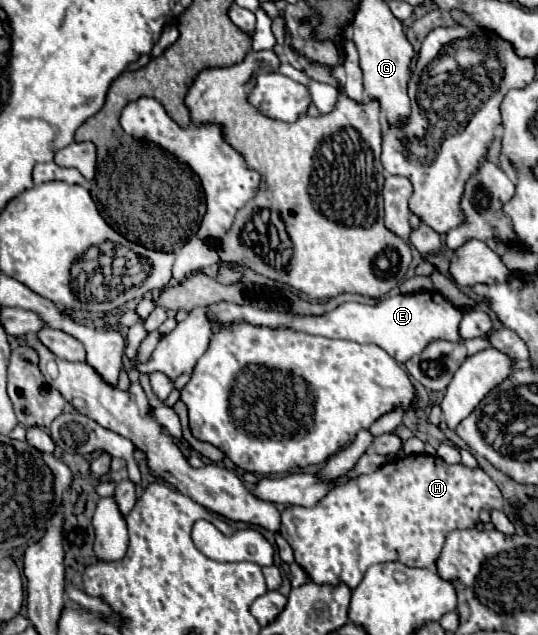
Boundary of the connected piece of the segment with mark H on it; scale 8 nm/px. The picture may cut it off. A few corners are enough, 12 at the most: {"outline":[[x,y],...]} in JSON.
{"outline":[[405,456],[289,506],[279,534],[315,584],[433,568],[501,510],[481,470]]}

